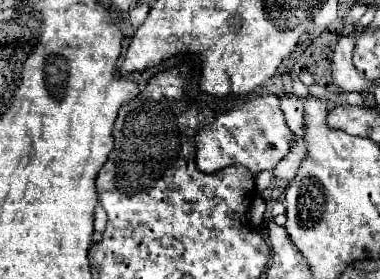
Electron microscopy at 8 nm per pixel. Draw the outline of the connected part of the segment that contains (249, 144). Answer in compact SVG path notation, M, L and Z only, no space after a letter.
M261 95L245 101L241 107L219 113L211 125L195 135L197 157L195 163L205 173L217 173L231 165L243 165L251 175L275 167L289 151L295 135L285 123L277 95Z

